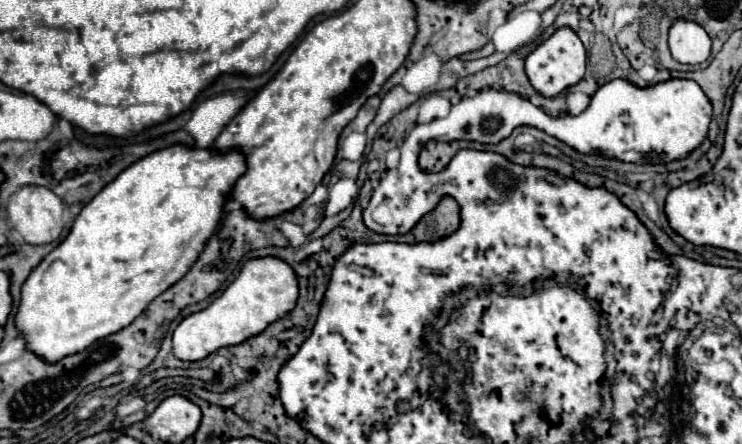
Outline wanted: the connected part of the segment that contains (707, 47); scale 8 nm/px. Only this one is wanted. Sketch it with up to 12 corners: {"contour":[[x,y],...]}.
{"contour":[[689,19],[669,29],[675,61],[701,65],[711,55],[707,31]]}

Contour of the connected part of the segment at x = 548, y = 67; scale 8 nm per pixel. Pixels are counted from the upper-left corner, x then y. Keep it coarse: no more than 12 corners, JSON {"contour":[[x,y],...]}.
{"contour":[[559,27],[525,59],[531,85],[555,97],[585,75],[585,47]]}

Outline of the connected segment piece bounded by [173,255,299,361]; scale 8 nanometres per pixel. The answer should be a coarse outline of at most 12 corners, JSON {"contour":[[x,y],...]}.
{"contour":[[249,259],[237,279],[173,331],[199,361],[243,343],[295,307],[297,275]]}

